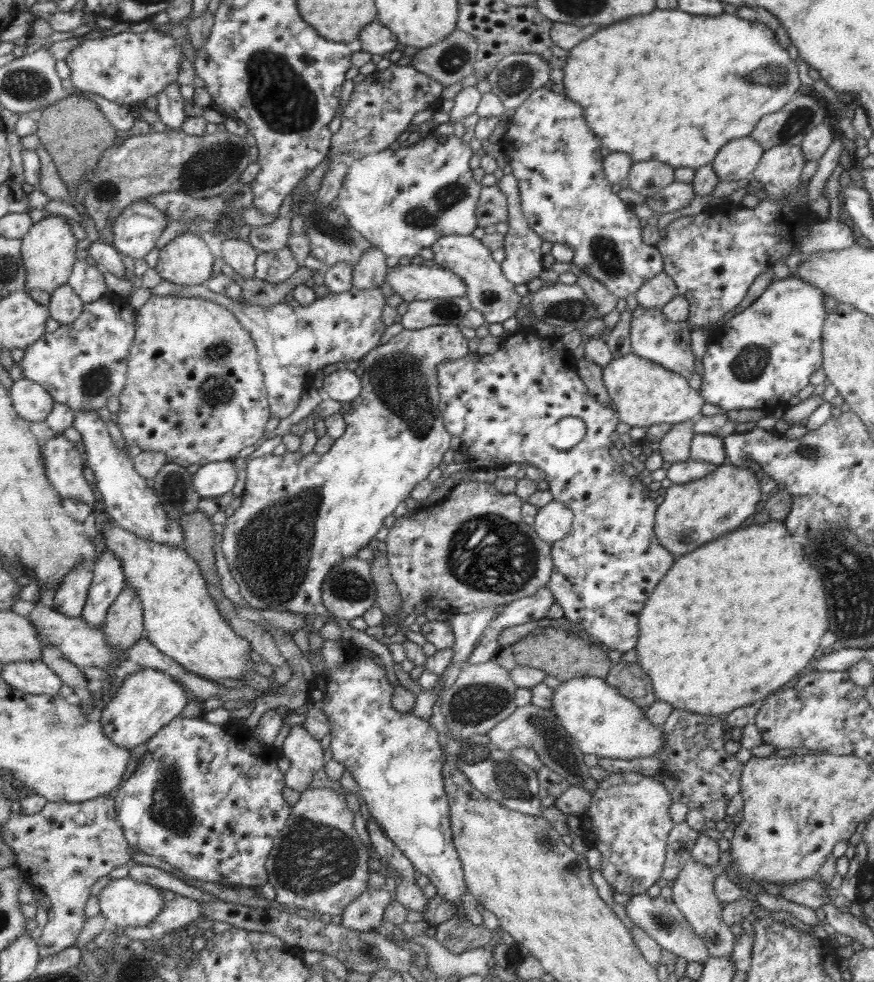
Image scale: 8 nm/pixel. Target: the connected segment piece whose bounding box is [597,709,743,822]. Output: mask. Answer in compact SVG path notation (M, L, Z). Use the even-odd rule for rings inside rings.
M672 709L661 726L666 738L666 750L654 758L624 760L598 758L598 767L608 772L639 772L661 782L673 802L683 802L689 810L699 810L707 820L723 820L730 799L740 790L742 762L725 752L725 720L722 716L696 714L687 710Z

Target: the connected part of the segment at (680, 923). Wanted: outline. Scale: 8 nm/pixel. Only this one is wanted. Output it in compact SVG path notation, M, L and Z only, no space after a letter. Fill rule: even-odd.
M648 894L632 895L630 902L625 905L628 918L647 932L664 950L673 952L677 957L682 956L690 962L705 962L708 960L704 941L694 932L685 916L678 910L678 907L670 900L666 900L661 895L651 898Z

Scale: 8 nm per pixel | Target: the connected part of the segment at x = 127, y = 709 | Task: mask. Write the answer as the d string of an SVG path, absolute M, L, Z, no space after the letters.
M141 668L125 680L121 680L112 691L113 696L109 703L96 715L110 741L128 751L152 738L162 726L180 715L189 702L189 694L182 684L170 675L150 668Z

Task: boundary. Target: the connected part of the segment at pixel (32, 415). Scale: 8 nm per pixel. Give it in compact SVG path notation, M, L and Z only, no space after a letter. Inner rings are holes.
M27 378L14 381L9 395L17 416L28 422L44 422L55 400L37 382Z

